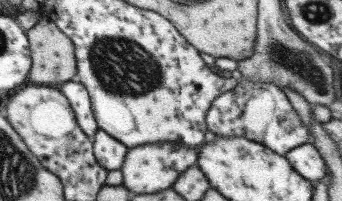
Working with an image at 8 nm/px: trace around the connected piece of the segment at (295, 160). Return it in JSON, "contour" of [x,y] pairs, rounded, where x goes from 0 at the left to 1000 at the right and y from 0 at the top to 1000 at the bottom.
{"contour":[[[904,706],[854,736],[830,771],[845,826],[889,896],[921,915],[927,900],[947,900],[950,816],[947,796],[924,761],[924,736]]]}

